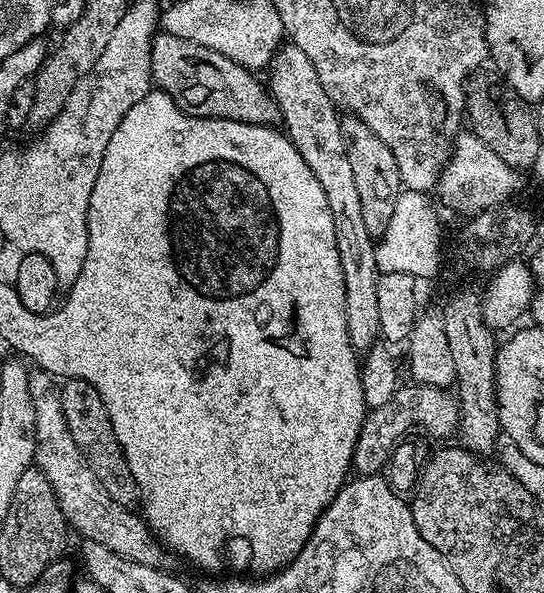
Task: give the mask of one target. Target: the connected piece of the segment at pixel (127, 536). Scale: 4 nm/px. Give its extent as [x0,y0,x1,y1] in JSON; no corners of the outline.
[29,372,163,566]

